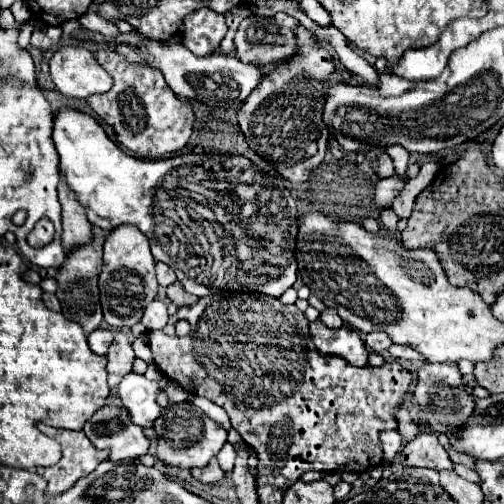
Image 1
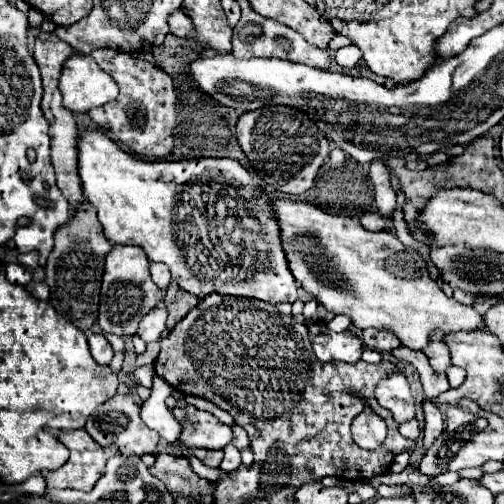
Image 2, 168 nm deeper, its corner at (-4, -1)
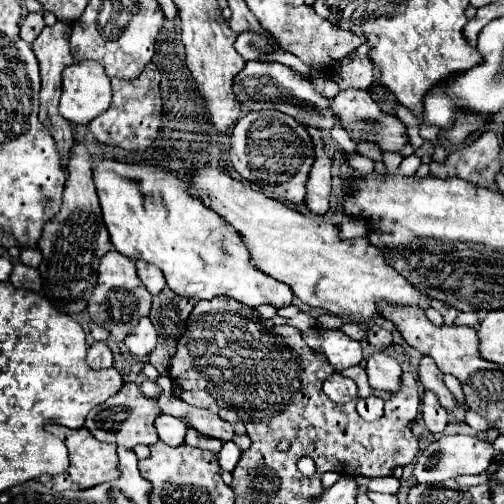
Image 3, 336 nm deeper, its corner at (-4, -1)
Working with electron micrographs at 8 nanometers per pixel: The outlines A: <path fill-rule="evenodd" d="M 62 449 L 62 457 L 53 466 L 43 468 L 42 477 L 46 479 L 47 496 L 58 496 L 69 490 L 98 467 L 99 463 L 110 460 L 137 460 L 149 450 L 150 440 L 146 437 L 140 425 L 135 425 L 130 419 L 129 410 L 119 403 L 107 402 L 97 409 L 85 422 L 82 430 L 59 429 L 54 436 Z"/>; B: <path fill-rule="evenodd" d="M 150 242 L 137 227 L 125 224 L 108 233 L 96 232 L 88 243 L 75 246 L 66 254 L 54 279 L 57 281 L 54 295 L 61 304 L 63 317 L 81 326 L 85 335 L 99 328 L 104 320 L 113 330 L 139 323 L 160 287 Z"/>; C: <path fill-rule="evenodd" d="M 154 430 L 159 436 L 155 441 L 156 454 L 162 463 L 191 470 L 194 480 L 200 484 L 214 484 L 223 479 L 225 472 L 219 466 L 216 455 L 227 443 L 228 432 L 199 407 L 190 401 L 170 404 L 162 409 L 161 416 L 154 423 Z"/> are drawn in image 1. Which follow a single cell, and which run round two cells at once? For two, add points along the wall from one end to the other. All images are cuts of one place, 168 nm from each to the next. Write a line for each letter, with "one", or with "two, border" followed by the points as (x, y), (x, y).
A: two, border (83, 430), (84, 434), (96, 448), (107, 451), (108, 459)
B: two, border (105, 233), (102, 244), (102, 265), (97, 279), (100, 307), (104, 319)
C: two, border (215, 457), (213, 456), (203, 466), (195, 466), (191, 470)

